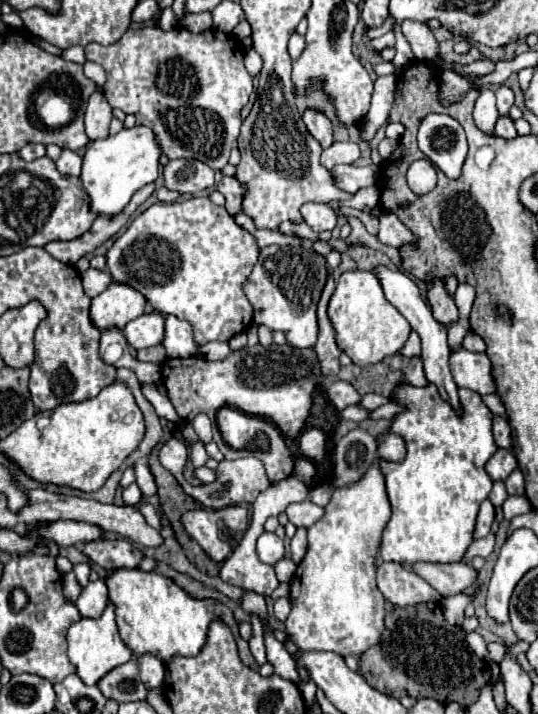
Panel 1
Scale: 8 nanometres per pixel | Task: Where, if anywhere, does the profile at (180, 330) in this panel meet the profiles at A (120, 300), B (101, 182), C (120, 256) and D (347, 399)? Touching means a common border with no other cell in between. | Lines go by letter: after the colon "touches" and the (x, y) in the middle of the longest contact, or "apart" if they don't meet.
A: apart
B: apart
C: touches (189, 325)
D: apart

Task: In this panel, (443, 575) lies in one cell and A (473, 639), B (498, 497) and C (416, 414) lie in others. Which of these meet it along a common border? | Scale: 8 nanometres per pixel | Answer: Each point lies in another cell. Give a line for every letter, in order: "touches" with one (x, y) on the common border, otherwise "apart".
A: apart
B: apart
C: touches (434, 562)

